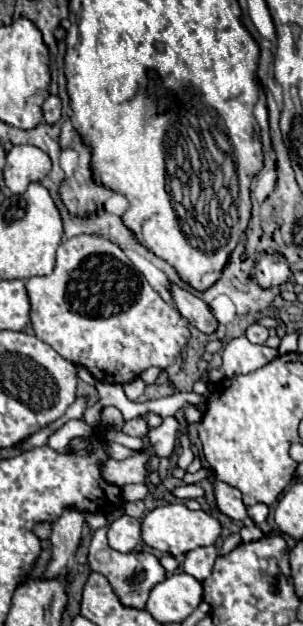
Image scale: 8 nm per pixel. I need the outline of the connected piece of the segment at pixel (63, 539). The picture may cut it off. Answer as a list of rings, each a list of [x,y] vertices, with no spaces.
[[[74,508],[66,510],[56,522],[52,522],[52,536],[50,536],[52,560],[50,560],[46,574],[44,574],[46,580],[58,578],[62,574],[62,570],[66,568],[68,558],[78,548],[82,526],[84,526],[84,514]]]

